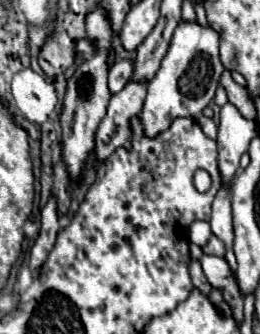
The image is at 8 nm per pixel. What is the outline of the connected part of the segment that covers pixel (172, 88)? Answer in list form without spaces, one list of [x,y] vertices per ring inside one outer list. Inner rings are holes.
[[[181,21],[173,33],[167,55],[161,61],[159,71],[149,81],[147,99],[141,111],[141,123],[145,137],[157,137],[167,131],[177,117],[197,117],[215,97],[219,77],[223,73],[223,63],[219,59],[219,33],[211,27],[201,27],[195,23]]]

